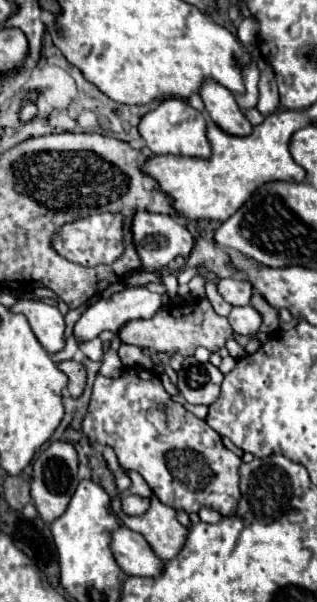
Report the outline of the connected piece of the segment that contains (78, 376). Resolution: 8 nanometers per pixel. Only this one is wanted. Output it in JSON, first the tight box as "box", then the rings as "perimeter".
{"box":[57,360,85,398],"perimeter":[[[67,360],[67,362],[59,362],[57,368],[61,372],[65,372],[67,378],[69,378],[69,384],[67,384],[69,394],[73,398],[79,398],[81,392],[83,392],[83,388],[85,388],[85,366],[79,364],[79,362],[75,362],[75,360]]]}

